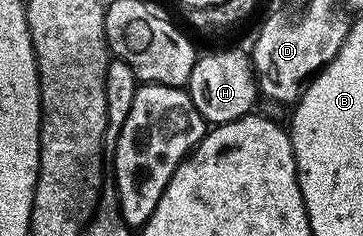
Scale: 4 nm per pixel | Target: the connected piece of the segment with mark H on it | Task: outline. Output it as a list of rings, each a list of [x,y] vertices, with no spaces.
[[[224,48],[221,52],[197,55],[196,65],[186,85],[188,97],[194,102],[198,114],[209,125],[229,124],[249,115],[256,104],[258,85],[251,55],[240,48]]]

